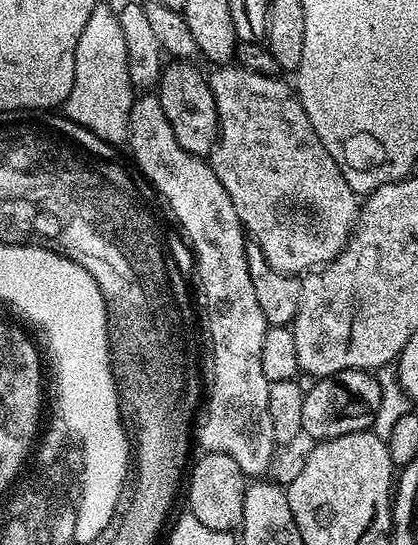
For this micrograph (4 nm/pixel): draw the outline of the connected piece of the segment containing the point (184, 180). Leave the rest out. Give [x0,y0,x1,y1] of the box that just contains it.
[128,93,276,477]

